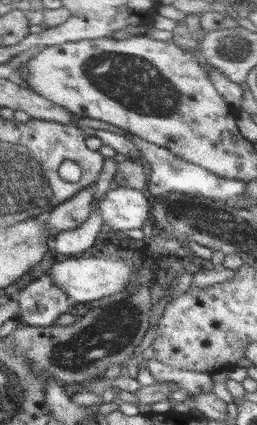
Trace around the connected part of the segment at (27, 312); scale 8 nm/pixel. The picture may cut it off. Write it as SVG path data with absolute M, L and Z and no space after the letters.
M47 272L35 281L30 282L23 290L20 290L16 303L18 308L17 319L27 326L34 327L51 326L61 314L68 311L70 304L68 298L50 281Z

